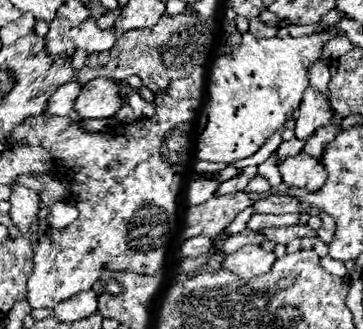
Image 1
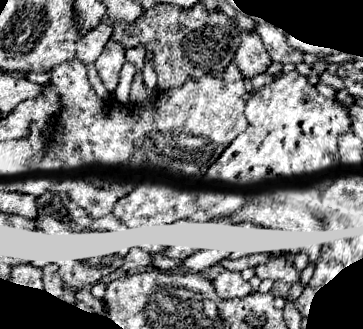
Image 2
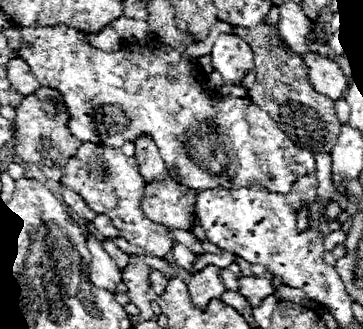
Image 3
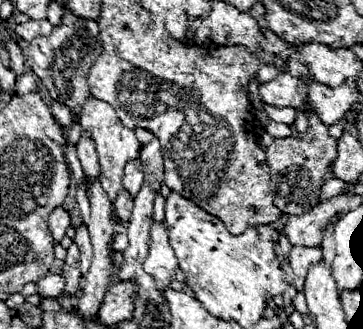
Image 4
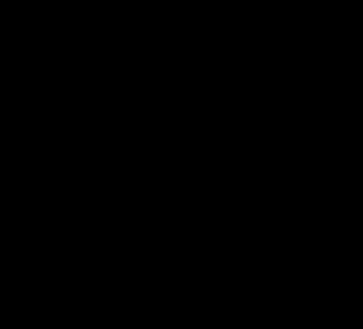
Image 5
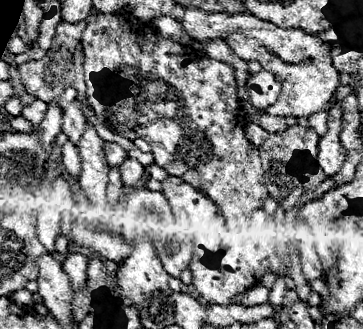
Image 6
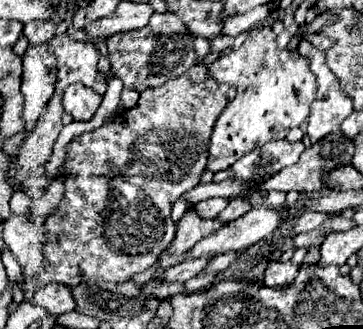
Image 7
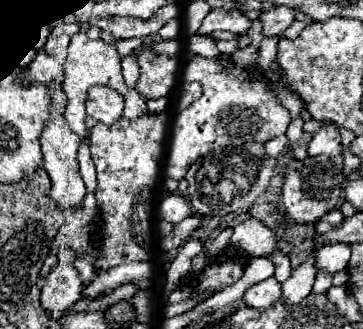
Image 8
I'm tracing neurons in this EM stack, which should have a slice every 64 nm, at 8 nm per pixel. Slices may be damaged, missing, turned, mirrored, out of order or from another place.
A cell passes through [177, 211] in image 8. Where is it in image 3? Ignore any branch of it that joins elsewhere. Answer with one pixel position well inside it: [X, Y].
[166, 203]

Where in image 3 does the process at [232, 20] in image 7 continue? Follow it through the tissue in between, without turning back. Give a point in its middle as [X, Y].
[348, 156]

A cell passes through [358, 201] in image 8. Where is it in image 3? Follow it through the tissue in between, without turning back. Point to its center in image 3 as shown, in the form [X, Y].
[204, 286]

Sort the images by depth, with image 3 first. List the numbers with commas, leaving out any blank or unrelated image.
3, 1, 2, 4, 7, 6, 8

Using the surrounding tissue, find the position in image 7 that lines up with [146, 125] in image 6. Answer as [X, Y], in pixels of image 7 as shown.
[157, 206]

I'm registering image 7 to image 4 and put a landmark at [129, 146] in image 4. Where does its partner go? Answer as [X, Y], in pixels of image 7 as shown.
[189, 222]

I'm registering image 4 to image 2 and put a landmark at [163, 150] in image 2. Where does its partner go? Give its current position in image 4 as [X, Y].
[218, 148]

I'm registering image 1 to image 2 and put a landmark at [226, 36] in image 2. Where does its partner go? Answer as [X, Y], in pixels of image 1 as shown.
[195, 39]

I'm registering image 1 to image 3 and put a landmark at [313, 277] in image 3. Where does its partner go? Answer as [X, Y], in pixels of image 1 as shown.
[300, 56]

